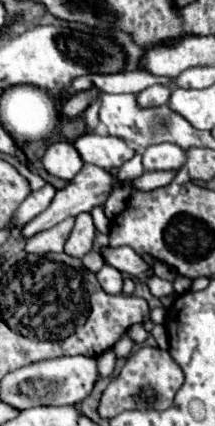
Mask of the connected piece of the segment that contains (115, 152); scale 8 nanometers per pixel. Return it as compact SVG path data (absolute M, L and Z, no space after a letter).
M85 133L85 135L77 137L73 141L73 145L85 163L91 163L91 165L97 165L103 169L121 167L135 153L119 137L101 137L95 133Z

